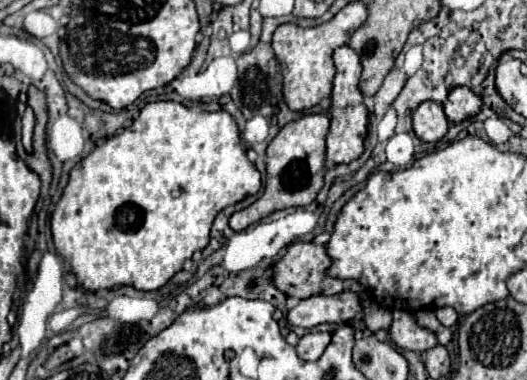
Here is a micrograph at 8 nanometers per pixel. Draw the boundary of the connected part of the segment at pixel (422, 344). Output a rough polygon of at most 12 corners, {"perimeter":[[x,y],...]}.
{"perimeter":[[393,310],[389,336],[399,348],[425,352],[435,334],[415,324],[405,310]]}

